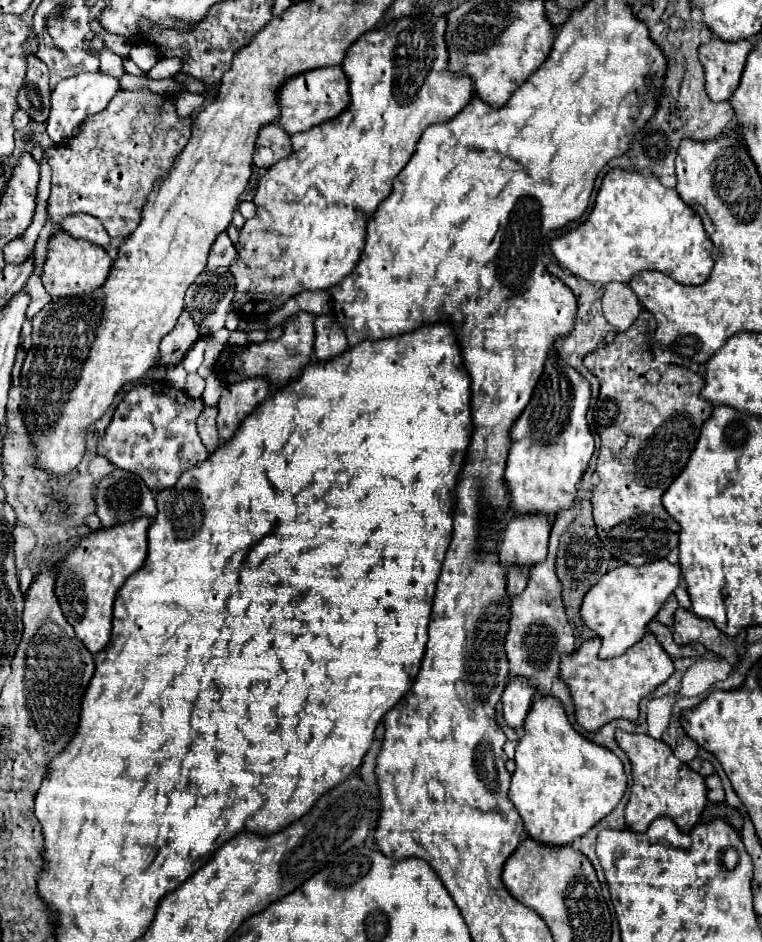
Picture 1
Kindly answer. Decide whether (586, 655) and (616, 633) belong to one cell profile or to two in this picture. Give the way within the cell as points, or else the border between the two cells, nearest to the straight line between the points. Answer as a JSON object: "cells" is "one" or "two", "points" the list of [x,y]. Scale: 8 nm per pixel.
{"cells":"two","points":[[596,635],[602,642],[599,656],[602,659],[611,659],[624,654],[633,644],[641,640],[648,631]]}

